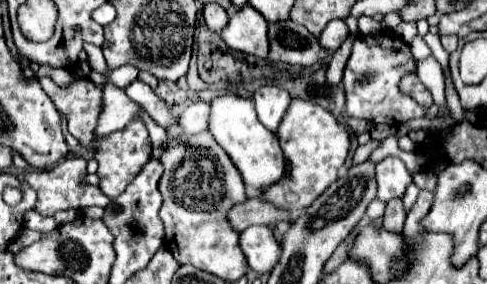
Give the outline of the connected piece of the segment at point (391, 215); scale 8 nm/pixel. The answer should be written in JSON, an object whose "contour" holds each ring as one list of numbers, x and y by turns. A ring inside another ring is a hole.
{"contour":[[397,198,395,202,387,202,383,226,387,230,401,232,403,230,403,224,405,224,405,216,407,216,407,212,405,212,405,206,403,206,403,198]]}

